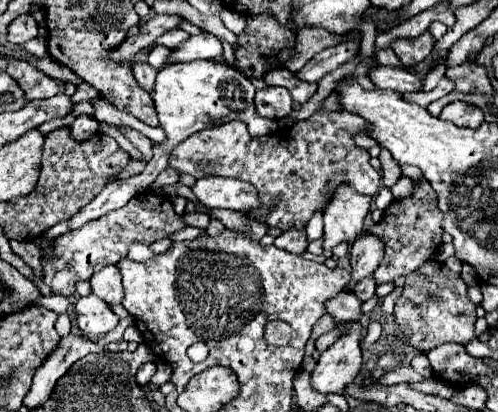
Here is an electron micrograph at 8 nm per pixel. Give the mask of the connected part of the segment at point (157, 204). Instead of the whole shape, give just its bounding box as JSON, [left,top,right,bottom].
[34,193,186,295]

